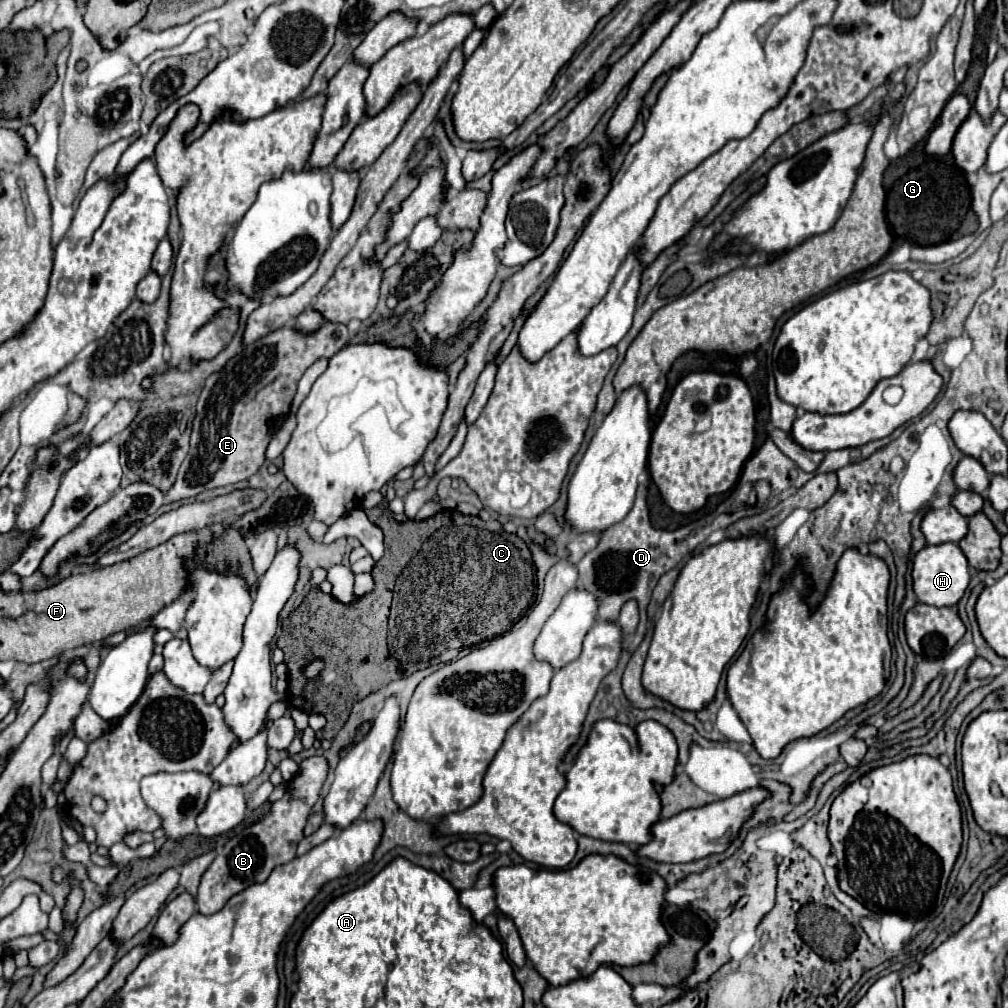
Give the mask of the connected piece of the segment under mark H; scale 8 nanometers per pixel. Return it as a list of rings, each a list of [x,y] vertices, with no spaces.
[[[939,543],[939,545],[925,545],[919,553],[913,557],[913,591],[917,595],[917,601],[945,607],[945,605],[957,605],[957,601],[963,597],[967,585],[969,585],[969,563],[965,555],[961,553],[957,543]]]

